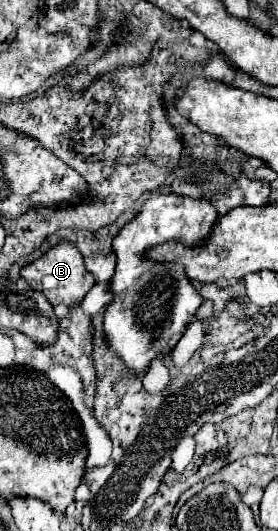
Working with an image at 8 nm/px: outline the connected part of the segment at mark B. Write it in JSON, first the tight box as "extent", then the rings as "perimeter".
{"extent":[21,240,95,306],"perimeter":[[[59,240],[53,248],[49,248],[41,258],[29,262],[27,266],[21,268],[21,276],[27,280],[27,284],[33,290],[39,290],[47,296],[47,300],[55,306],[55,304],[65,304],[65,306],[73,306],[73,304],[81,304],[81,300],[85,298],[85,294],[93,288],[95,278],[93,274],[87,272],[83,258],[79,254],[79,250],[69,242],[69,240]]]}

